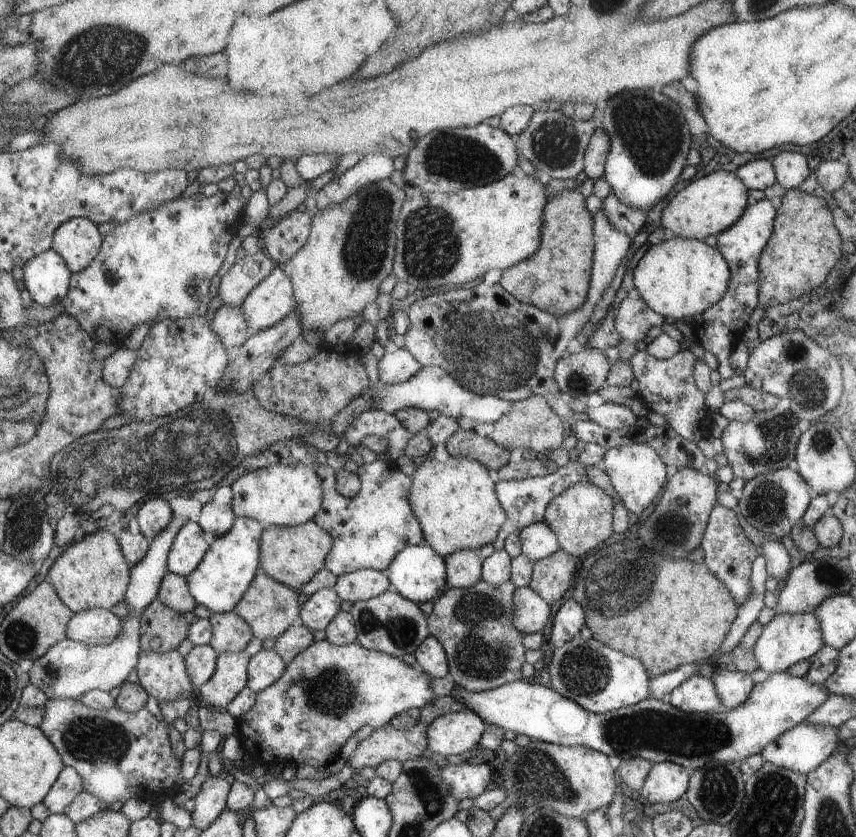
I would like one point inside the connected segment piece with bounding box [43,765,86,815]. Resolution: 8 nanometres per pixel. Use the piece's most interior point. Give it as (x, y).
(70, 784)

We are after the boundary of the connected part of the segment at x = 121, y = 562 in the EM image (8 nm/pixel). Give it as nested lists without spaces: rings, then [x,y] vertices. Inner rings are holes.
[[[100,530],[80,536],[60,555],[48,571],[49,582],[60,600],[74,613],[90,609],[114,608],[125,598],[128,588],[128,562],[122,556],[115,534]]]

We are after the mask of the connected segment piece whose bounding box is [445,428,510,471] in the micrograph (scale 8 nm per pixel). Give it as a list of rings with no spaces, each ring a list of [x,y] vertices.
[[[459,428],[448,440],[447,451],[450,457],[476,459],[490,470],[499,471],[510,463],[510,451],[491,438],[478,435],[475,431]]]

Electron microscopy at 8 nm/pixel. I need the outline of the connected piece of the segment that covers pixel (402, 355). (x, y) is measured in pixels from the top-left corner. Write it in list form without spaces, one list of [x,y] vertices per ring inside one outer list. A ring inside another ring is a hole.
[[[402,348],[392,353],[384,353],[378,361],[378,368],[379,380],[389,385],[395,385],[406,382],[422,366],[408,349]]]

